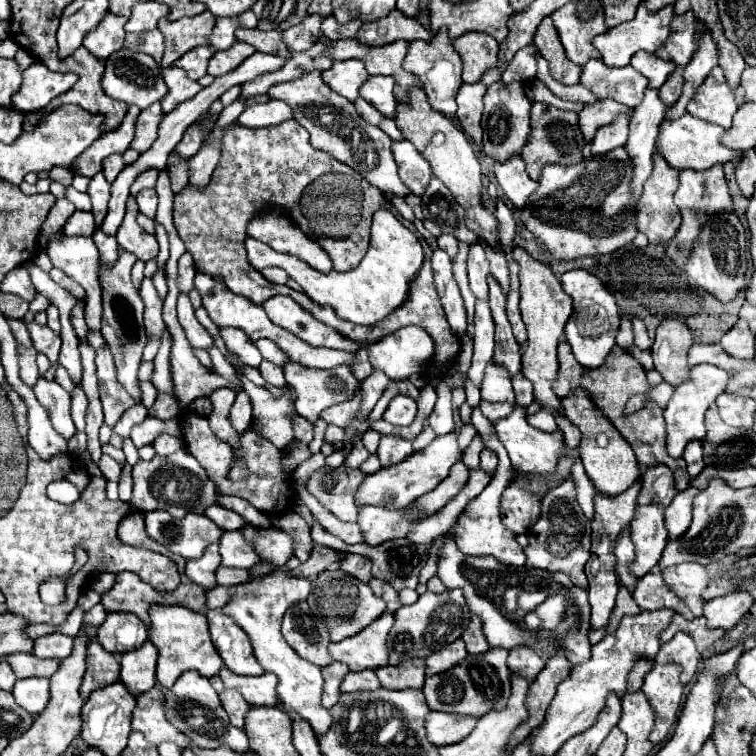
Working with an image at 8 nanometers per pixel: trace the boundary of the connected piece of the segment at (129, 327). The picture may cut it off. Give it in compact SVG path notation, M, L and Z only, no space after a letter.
M122 254L118 262L112 268L100 266L100 284L102 284L102 302L104 302L104 314L102 314L102 336L114 356L116 372L120 384L126 388L126 392L140 404L142 392L140 392L140 380L138 380L138 368L142 362L142 352L148 342L144 322L142 322L142 298L138 290L132 286L130 270L138 258L134 254Z

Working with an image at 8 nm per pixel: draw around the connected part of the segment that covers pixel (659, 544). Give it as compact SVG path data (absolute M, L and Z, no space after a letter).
M656 504L638 506L630 530L636 552L636 560L632 564L632 576L636 576L638 580L640 576L652 572L668 542L668 532L664 528L664 508Z

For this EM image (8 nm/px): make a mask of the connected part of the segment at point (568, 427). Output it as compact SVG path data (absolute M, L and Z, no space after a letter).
M554 416L554 418L558 422L558 426L560 426L560 430L564 432L564 444L568 448L578 448L578 444L580 444L580 430L576 430L576 426L570 424L566 416Z

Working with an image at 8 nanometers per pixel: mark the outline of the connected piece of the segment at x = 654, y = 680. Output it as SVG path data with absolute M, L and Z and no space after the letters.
M656 664L654 670L646 676L642 692L648 696L652 704L652 712L656 716L656 726L650 732L650 742L660 744L666 740L670 728L676 724L676 714L680 708L684 686L678 680L680 666L678 664Z

